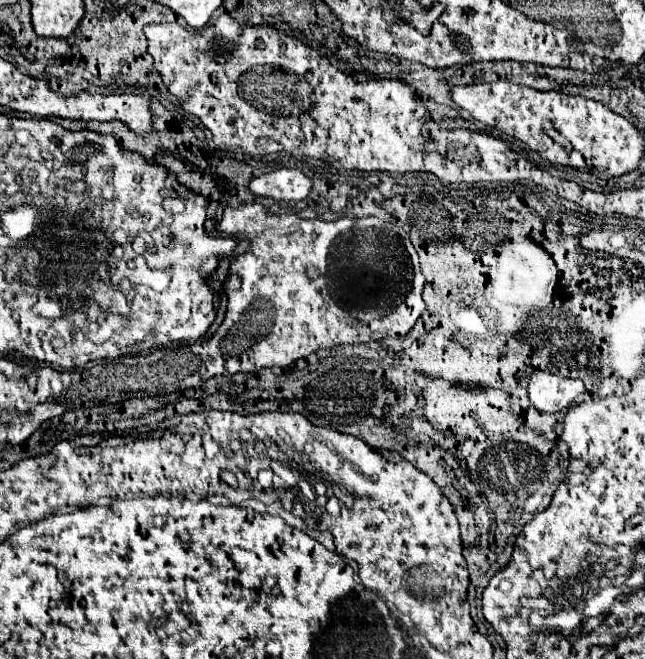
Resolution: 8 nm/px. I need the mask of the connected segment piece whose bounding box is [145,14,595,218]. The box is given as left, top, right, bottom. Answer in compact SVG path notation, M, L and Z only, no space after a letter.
M223 14L215 24L197 32L189 32L179 24L149 24L145 26L145 36L149 40L147 52L153 56L153 66L161 74L167 90L177 96L187 112L195 114L211 130L217 146L239 146L255 156L273 152L303 154L323 160L343 174L355 172L371 176L371 186L373 182L377 186L377 176L385 176L391 186L391 174L413 170L431 172L448 184L475 184L487 180L493 184L537 184L537 188L545 188L545 192L553 192L553 196L573 200L573 216L577 218L589 216L585 214L581 194L593 194L595 204L595 192L551 176L513 152L503 140L473 130L443 130L433 122L427 108L413 100L407 84L399 80L367 80L361 74L353 74L341 60L323 56L319 50L273 26L251 26Z

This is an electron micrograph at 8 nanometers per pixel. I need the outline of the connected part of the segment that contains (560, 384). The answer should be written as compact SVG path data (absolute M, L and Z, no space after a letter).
M535 372L529 380L529 398L539 412L561 412L585 392L581 380L551 372Z

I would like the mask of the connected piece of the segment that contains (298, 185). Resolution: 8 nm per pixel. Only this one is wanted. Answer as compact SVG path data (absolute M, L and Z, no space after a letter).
M279 168L271 174L263 174L249 184L257 196L271 196L273 200L301 200L311 192L311 180L295 168Z

